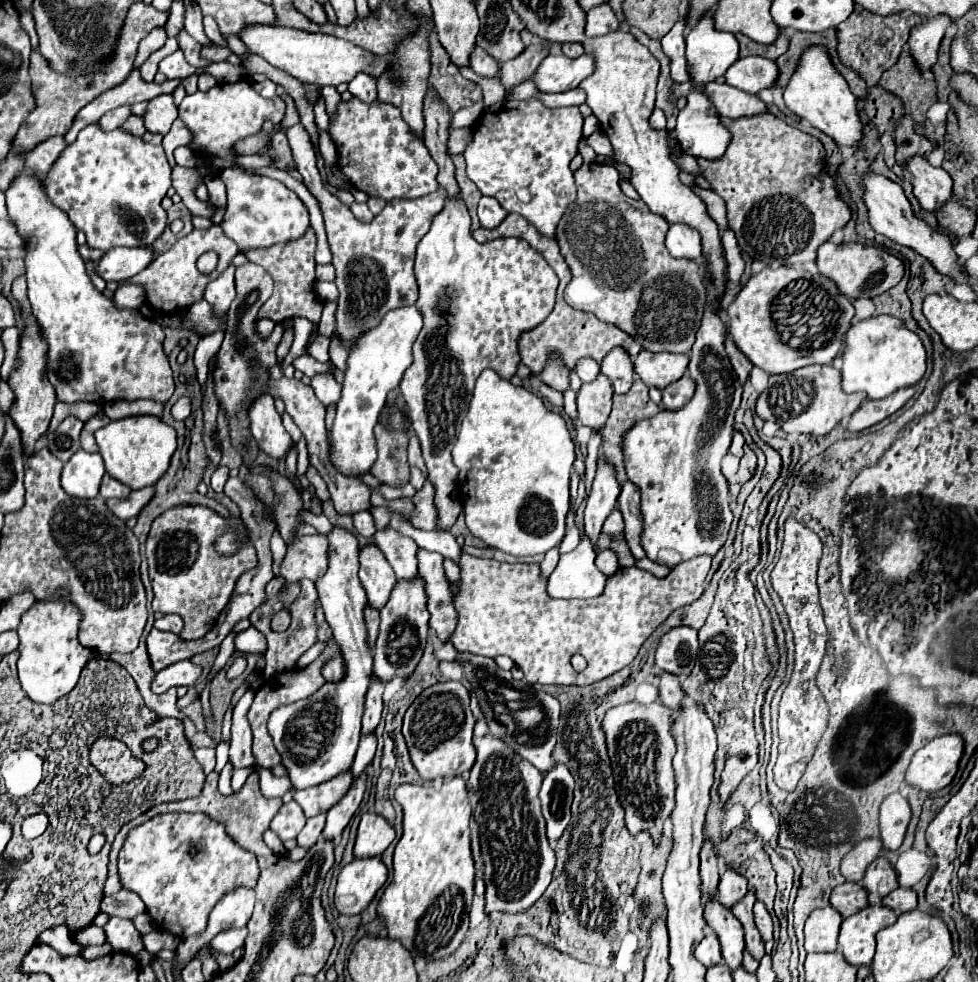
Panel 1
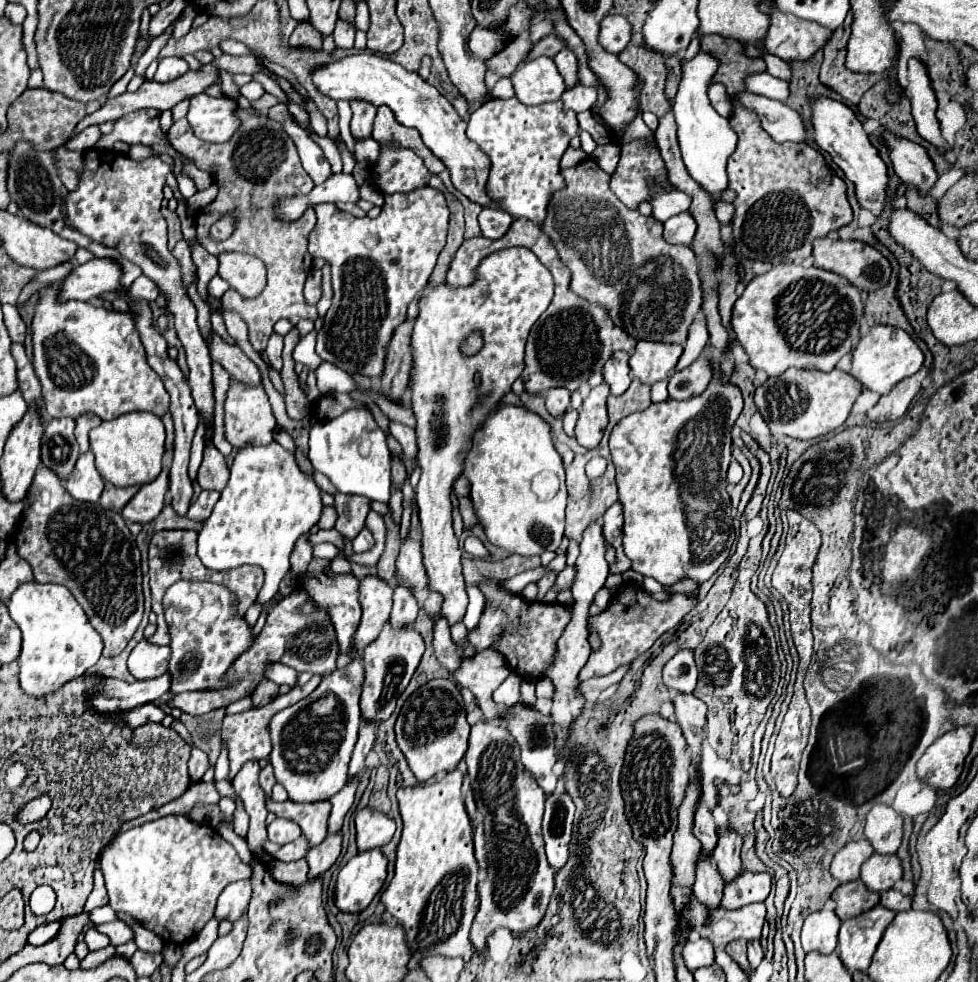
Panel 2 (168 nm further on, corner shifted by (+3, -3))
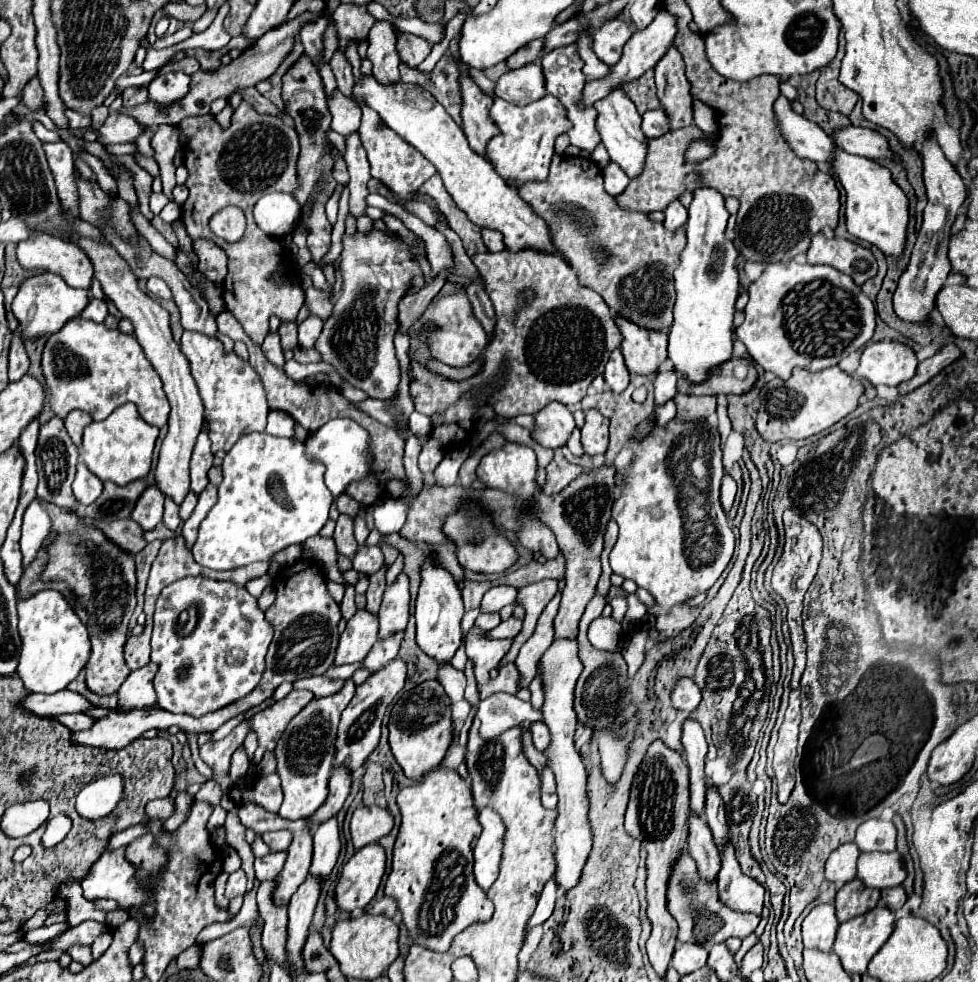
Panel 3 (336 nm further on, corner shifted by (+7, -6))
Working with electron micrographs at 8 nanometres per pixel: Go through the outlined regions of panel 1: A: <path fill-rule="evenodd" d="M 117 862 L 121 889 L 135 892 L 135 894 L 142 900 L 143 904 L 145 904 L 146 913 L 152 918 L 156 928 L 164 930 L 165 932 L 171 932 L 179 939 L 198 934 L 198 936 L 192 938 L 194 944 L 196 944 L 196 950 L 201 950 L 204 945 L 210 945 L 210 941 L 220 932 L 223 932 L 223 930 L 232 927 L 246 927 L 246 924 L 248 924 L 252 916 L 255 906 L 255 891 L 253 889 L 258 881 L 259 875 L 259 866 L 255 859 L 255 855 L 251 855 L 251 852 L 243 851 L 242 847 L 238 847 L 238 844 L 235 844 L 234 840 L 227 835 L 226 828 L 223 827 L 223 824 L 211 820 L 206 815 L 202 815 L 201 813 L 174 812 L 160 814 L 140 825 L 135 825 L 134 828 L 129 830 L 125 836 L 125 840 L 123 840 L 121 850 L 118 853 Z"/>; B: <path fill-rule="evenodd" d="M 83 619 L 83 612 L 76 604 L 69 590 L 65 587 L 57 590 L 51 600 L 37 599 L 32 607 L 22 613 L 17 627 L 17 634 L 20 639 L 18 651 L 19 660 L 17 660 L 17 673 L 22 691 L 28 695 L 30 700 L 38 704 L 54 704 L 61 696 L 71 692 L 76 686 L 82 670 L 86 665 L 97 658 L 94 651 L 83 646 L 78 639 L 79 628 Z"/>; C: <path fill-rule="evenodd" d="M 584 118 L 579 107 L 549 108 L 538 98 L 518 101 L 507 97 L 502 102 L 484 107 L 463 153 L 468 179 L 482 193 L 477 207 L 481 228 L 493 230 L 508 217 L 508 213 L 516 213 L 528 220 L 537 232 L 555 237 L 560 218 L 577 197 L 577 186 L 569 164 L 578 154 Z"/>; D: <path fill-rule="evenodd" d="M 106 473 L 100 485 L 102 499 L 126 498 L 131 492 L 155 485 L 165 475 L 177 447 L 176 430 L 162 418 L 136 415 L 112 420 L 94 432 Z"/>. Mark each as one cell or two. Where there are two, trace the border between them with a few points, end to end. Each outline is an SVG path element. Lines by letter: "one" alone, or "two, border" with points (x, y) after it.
A: two, border (252, 889), (241, 886), (228, 891), (213, 906), (204, 929), (198, 934)
B: one
C: two, border (482, 195), (494, 198), (508, 212)
D: two, border (106, 473), (127, 484), (133, 490)

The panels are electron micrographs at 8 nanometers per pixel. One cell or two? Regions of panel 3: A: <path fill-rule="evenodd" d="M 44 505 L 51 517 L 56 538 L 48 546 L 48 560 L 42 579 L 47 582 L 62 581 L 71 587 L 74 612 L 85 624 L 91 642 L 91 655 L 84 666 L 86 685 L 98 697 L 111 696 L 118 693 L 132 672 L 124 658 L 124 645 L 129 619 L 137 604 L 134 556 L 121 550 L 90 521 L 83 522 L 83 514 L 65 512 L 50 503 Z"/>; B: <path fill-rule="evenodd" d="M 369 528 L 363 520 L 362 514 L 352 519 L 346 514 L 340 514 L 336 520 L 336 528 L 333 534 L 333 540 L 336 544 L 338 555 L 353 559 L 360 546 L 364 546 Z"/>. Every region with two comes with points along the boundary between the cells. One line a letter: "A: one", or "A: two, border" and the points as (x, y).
A: one
B: two, border (354, 519), (353, 534), (355, 540), (360, 545)

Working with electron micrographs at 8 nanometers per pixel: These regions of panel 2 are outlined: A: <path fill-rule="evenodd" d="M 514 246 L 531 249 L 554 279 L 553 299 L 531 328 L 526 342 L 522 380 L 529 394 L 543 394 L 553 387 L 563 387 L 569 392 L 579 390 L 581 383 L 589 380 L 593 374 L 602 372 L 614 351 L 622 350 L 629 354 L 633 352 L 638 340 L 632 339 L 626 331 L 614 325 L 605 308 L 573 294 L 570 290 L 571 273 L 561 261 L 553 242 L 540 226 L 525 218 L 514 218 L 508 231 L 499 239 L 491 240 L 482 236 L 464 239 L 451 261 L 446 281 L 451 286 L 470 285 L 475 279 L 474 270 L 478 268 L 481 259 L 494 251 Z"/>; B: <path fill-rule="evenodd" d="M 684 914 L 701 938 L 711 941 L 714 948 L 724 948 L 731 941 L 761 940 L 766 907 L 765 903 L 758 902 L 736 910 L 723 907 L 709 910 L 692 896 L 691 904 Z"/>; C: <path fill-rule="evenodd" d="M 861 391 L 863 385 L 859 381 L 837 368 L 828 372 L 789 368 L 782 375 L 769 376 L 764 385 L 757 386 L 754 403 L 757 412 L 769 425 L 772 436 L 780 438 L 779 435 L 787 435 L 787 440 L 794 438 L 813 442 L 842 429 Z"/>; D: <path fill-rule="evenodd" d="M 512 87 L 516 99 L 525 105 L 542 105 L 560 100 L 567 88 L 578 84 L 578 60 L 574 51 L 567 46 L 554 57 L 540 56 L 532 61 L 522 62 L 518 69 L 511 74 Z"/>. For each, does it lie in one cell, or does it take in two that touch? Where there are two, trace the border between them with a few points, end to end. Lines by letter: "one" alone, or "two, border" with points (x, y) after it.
A: one
B: one
C: one
D: two, border (552, 57), (554, 65), (568, 87)

